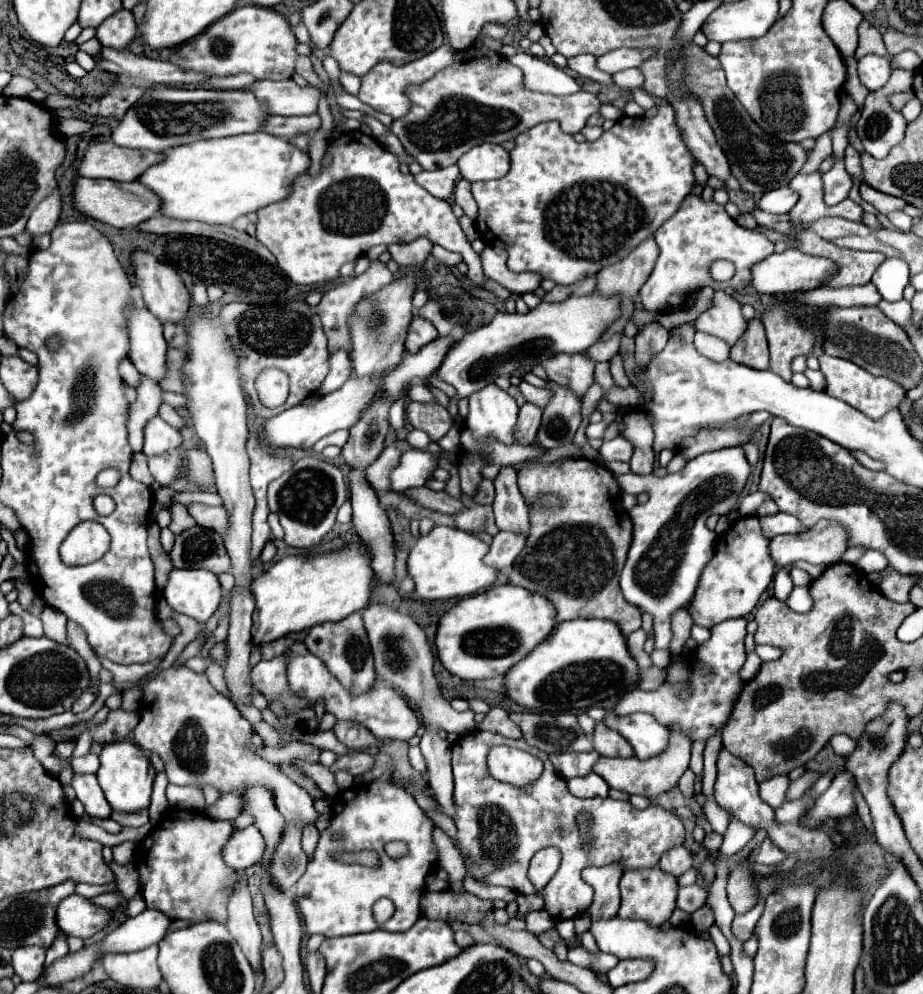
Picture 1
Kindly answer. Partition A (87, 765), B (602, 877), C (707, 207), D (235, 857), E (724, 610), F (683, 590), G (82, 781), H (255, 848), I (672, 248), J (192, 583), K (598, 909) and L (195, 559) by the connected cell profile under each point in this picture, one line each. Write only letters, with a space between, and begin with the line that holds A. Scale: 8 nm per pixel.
A
B K
C I
D H
E
F
G
J
L

